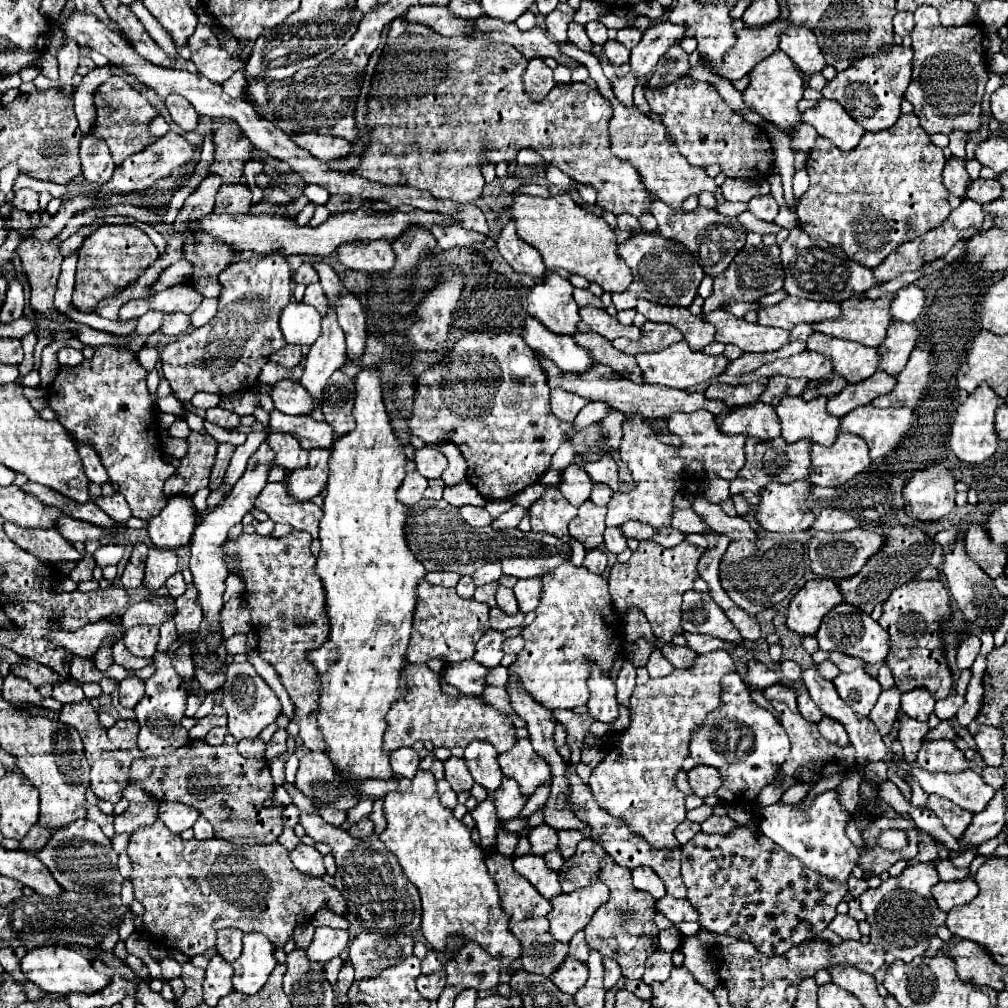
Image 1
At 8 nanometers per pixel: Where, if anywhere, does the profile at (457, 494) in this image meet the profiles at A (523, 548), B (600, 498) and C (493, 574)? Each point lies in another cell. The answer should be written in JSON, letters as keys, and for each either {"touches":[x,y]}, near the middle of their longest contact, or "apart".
{"A":{"touches":[449,502]},"B":"apart","C":"apart"}

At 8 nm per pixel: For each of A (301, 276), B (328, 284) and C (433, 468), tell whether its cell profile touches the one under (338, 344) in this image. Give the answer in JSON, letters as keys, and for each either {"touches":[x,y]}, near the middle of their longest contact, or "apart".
{"A":"apart","B":{"touches":[341,328]},"C":"apart"}

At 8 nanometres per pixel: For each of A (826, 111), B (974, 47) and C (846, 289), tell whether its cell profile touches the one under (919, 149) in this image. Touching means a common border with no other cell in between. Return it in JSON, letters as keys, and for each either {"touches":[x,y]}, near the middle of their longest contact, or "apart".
{"A":{"touches":[850,150]},"B":{"touches":[920,124]},"C":{"touches":[836,245]}}

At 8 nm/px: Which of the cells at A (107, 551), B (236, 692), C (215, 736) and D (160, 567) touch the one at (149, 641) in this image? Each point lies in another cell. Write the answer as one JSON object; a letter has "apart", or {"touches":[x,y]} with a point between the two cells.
{"A":"apart","B":"apart","C":"apart","D":"apart"}

